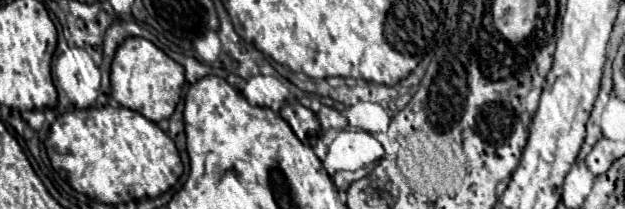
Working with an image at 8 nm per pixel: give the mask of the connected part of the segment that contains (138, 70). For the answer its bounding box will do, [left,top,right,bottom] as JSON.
[112,38,184,122]

